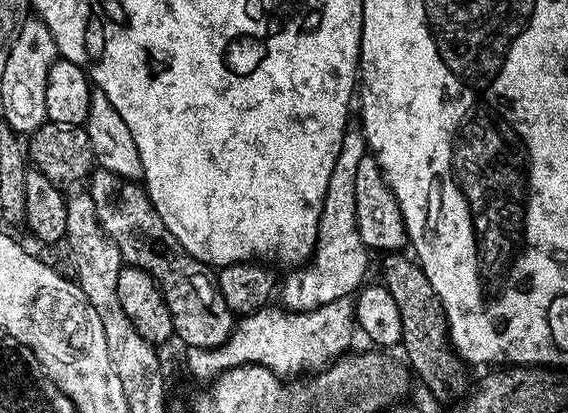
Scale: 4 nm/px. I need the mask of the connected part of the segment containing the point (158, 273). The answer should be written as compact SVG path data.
M98 170L89 179L88 191L92 210L102 229L109 234L112 242L116 242L123 261L127 265L146 271L158 283L163 300L171 312L174 336L178 340L182 339L190 348L221 347L233 335L236 329L236 317L228 306L228 302L222 300L217 275L212 271L211 265L201 264L196 258L192 258L185 246L174 237L172 230L168 230L168 226L164 226L160 214L156 214L156 210L152 206L150 195L146 193L145 187L141 183L126 180L115 172Z

